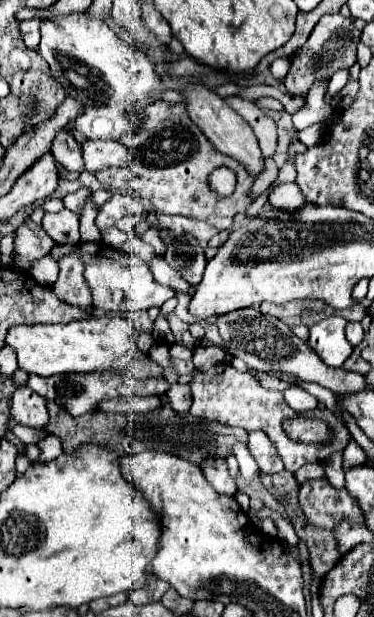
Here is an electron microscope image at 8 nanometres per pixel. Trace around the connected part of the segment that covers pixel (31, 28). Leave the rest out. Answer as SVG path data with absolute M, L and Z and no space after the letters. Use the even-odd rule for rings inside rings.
M39 19L31 21L21 21L19 31L23 37L23 43L27 49L37 49L37 39L39 39Z

